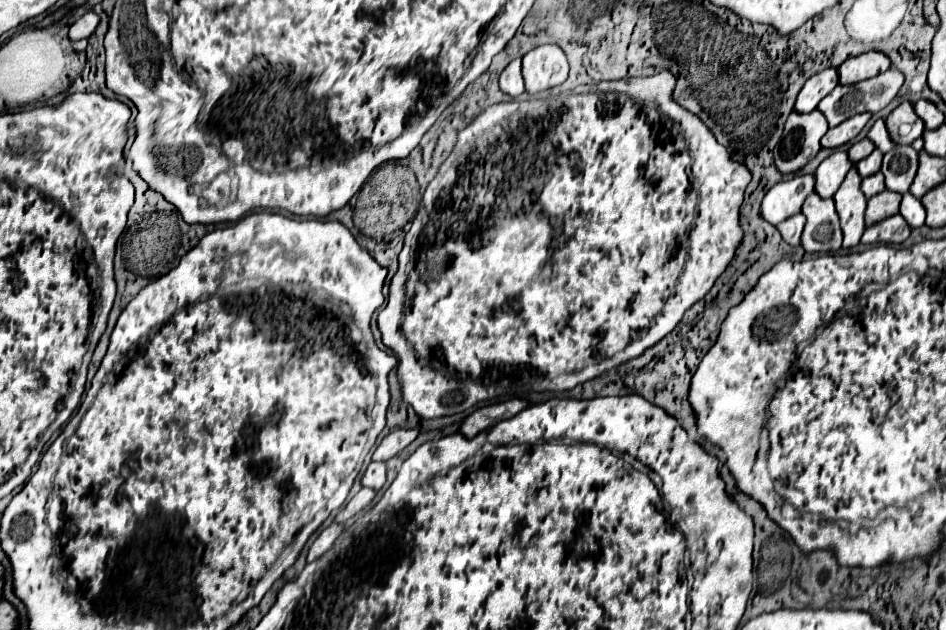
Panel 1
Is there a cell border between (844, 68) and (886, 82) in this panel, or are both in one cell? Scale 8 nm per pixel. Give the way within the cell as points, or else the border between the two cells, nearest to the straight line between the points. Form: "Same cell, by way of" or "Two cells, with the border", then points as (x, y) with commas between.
Two cells, with the border (838, 85), (851, 86), (852, 84), (869, 80), (882, 72), (886, 72), (891, 67)

